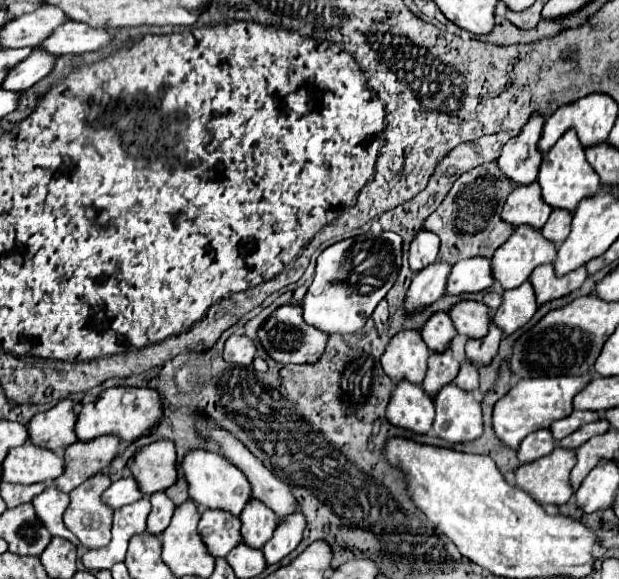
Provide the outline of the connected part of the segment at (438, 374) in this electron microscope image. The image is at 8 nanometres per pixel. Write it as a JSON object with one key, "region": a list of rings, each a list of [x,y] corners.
{"region":[[[450,349],[442,355],[432,353],[428,359],[428,373],[426,373],[426,379],[422,383],[428,397],[434,399],[438,395],[438,389],[442,389],[442,385],[452,383],[454,377],[458,375],[458,369],[460,369],[460,363],[452,357]]]}

